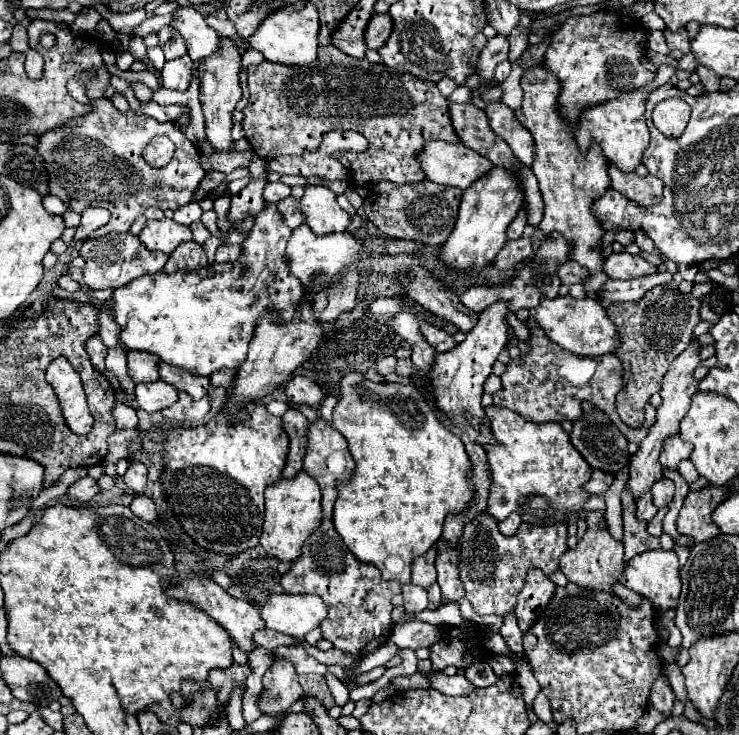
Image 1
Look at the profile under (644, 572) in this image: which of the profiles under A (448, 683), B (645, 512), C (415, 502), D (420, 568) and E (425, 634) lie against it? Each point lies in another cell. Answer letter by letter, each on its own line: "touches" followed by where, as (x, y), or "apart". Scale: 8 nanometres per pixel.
A: apart
B: apart
C: apart
D: apart
E: apart

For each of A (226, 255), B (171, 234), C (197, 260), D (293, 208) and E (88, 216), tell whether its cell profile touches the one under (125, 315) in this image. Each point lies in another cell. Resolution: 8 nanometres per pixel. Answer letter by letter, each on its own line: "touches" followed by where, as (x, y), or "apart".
A: touches (231, 261)
B: apart
C: touches (189, 270)
D: touches (283, 217)
E: apart

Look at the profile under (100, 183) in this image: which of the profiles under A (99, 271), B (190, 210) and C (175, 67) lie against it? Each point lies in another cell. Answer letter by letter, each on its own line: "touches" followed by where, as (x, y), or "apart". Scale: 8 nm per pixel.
A: touches (109, 232)
B: touches (181, 206)
C: apart

